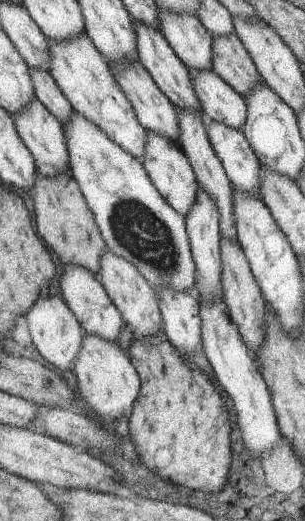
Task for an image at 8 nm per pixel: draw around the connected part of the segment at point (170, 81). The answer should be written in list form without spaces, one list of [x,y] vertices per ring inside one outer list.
[[[134,21],[135,31],[137,32],[137,47],[141,63],[145,65],[145,69],[151,73],[155,83],[161,87],[161,91],[168,95],[169,99],[176,105],[177,108],[185,109],[185,111],[201,111],[201,101],[197,97],[195,87],[193,87],[193,78],[190,68],[188,68],[176,51],[171,47],[168,39],[165,39],[162,31],[157,27],[149,27],[141,21]]]

